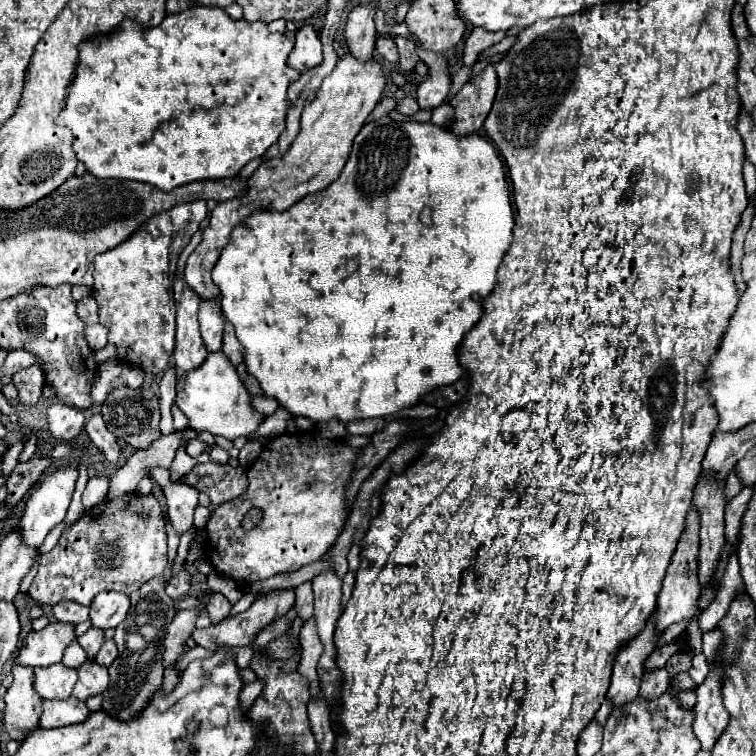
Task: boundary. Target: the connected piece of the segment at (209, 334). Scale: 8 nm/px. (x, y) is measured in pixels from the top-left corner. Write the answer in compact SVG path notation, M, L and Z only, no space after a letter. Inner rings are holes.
M201 301L199 323L201 323L201 337L203 337L207 351L209 353L221 351L223 317L221 317L221 309L215 301Z

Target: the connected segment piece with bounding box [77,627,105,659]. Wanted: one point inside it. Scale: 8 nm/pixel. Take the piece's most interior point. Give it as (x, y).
(91, 641)

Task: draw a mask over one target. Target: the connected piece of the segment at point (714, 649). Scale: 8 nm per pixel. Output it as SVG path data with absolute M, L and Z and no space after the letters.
M713 629L713 631L707 631L703 635L703 653L707 659L715 657L717 659L717 653L719 653L719 647L723 643L723 633L719 629Z

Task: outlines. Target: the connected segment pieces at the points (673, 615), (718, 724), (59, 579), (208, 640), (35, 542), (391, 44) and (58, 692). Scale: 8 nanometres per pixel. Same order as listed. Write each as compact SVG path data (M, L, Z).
M691 509L689 515L687 515L685 531L679 539L677 551L673 553L671 565L667 567L663 587L661 587L661 593L659 593L659 599L657 599L655 617L657 617L659 629L667 629L673 623L679 623L679 621L685 621L685 619L699 615L697 599L699 599L699 593L701 593L701 585L697 581L697 569L695 569L697 567L697 561L695 561L697 553L699 553L699 513L695 509Z
M719 671L709 673L707 679L699 685L697 693L697 705L695 705L695 723L693 733L701 743L701 749L713 749L715 741L723 733L723 729L729 723L729 713L723 707L721 701L721 689L719 689Z
M139 491L121 493L87 509L71 529L63 531L59 543L39 557L29 597L49 607L59 601L77 601L89 607L101 591L131 595L139 585L161 575L165 567L167 533L157 497L153 493L141 495Z
M293 589L273 591L273 593L267 593L267 595L257 597L257 599L253 601L253 605L251 605L247 611L243 611L243 613L239 613L239 615L235 615L235 617L229 617L229 619L217 623L217 625L207 627L207 629L195 629L191 637L195 639L197 645L201 645L201 647L205 647L205 649L211 649L211 651L219 649L217 645L245 647L245 645L251 645L251 643L255 641L255 637L259 635L259 631L261 631L263 627L267 627L269 623L273 623L273 621L277 621L279 617L283 617L293 605L295 605L295 591L293 591Z
M63 465L59 467L55 473L47 475L39 487L29 495L27 499L27 507L25 507L25 515L23 519L19 521L19 533L23 537L23 541L31 547L39 547L45 539L45 535L59 523L63 523L63 517L69 509L69 503L71 503L71 497L73 497L73 491L75 491L75 481L79 477L79 471L77 471L77 465Z
M379 37L377 39L377 53L385 59L385 61L391 61L391 63L397 63L399 61L399 53L397 53L397 45L391 37Z
M55 663L35 669L35 689L43 699L67 699L77 683L77 671Z

